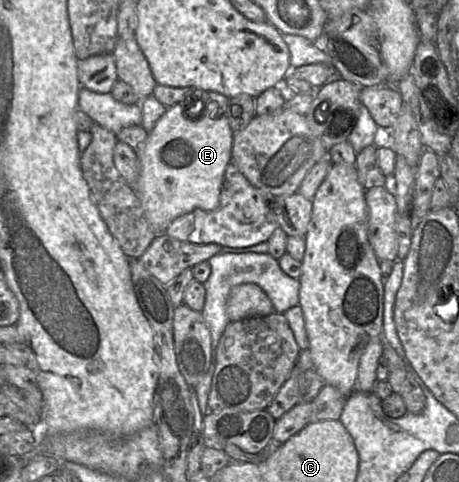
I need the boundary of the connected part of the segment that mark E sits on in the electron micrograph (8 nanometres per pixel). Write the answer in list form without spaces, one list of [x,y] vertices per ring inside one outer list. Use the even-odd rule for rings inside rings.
[[[208,101],[197,119],[184,114],[183,102],[167,108],[141,147],[138,155],[140,173],[135,189],[145,217],[156,234],[165,233],[174,219],[195,209],[217,208],[232,147],[233,131],[216,102]]]

